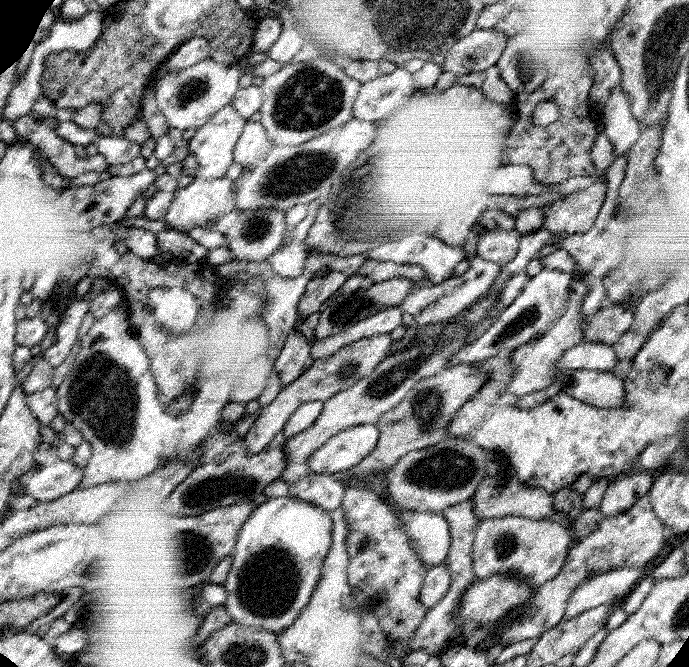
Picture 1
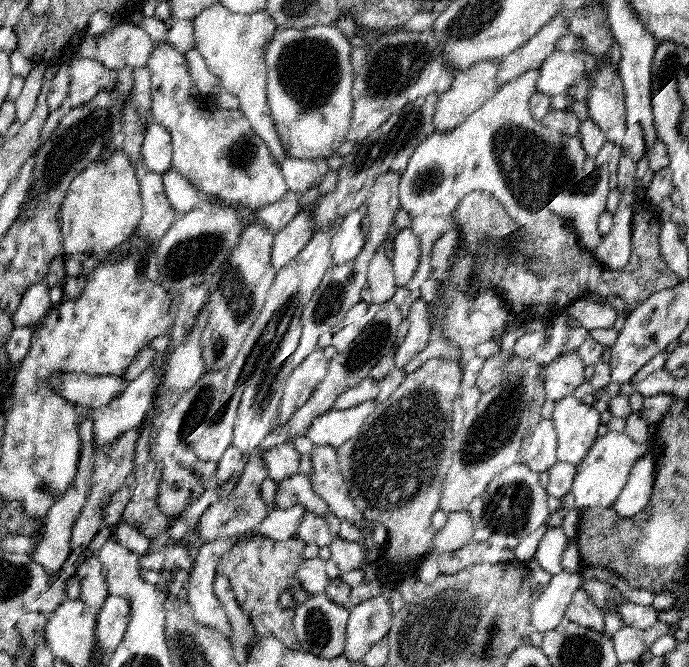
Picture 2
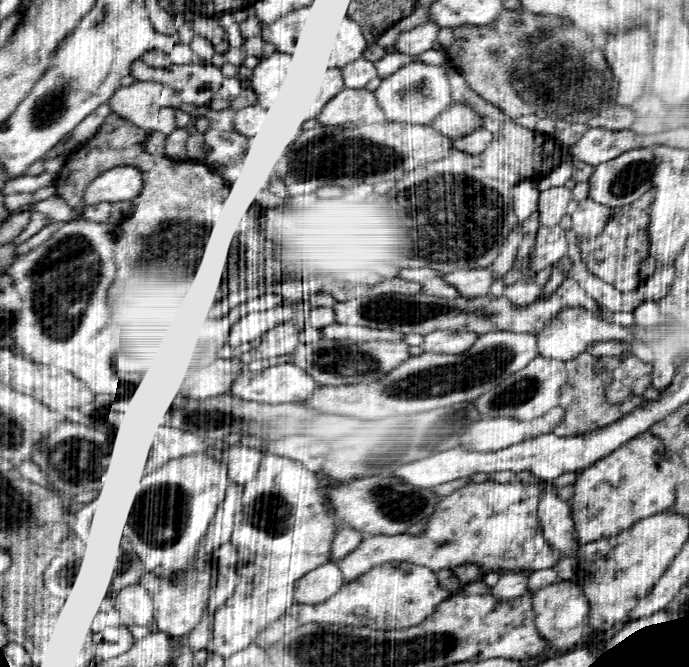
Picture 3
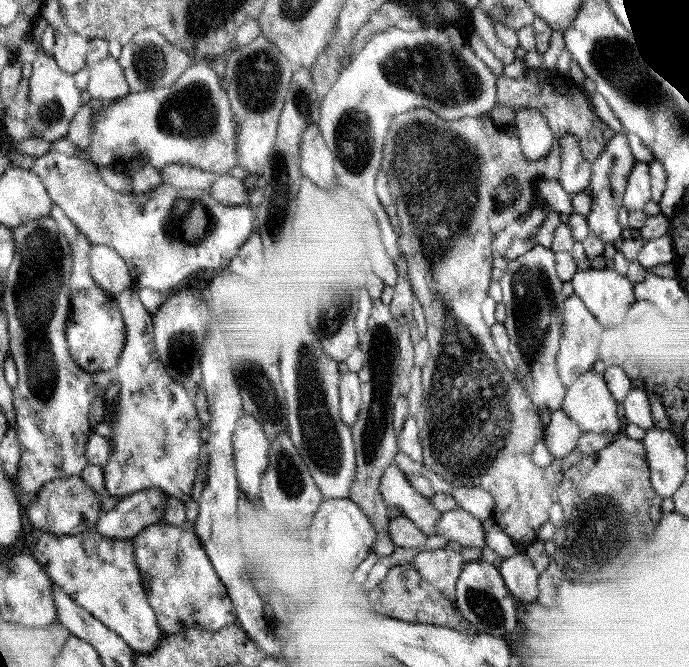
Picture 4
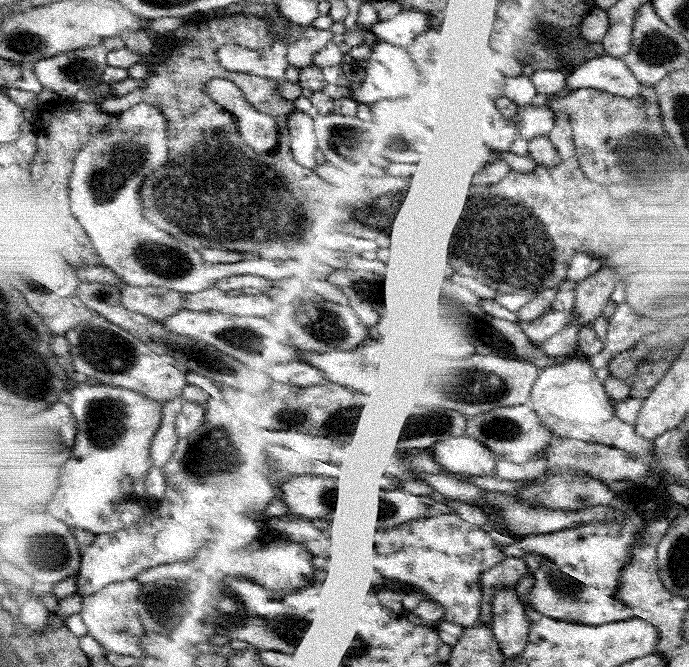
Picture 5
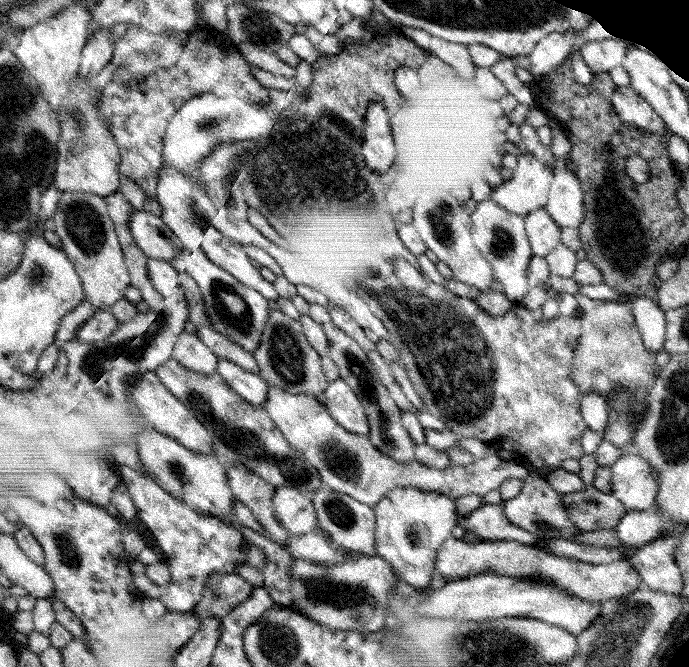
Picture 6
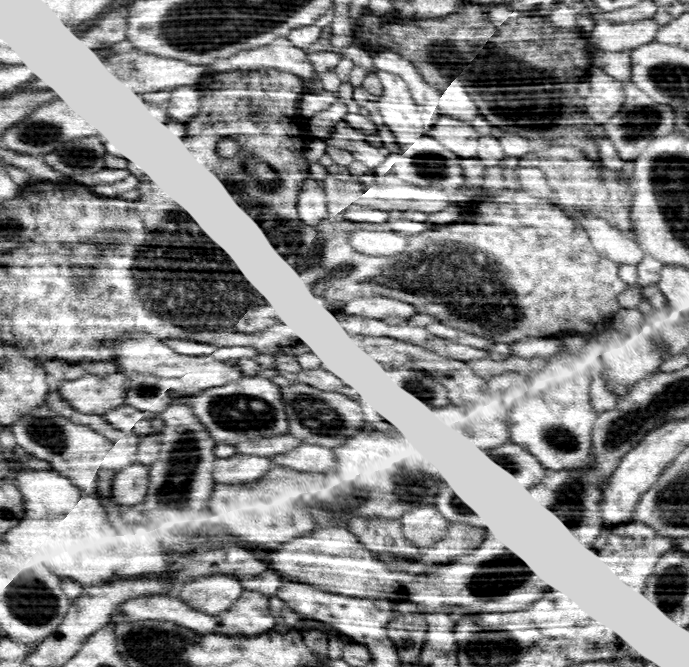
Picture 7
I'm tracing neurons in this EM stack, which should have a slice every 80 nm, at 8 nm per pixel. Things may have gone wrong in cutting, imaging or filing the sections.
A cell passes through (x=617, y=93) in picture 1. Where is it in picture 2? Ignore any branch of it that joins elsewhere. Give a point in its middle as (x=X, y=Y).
(x=207, y=611)

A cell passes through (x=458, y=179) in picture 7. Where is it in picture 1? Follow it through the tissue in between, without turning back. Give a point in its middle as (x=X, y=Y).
(x=254, y=145)

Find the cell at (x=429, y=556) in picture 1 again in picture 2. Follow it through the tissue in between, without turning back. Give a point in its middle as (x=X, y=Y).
(x=181, y=196)

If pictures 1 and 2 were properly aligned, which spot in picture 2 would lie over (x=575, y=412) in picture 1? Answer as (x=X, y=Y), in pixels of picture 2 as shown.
(x=108, y=359)

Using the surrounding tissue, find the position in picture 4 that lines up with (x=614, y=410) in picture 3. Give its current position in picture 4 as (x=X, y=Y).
(x=256, y=577)

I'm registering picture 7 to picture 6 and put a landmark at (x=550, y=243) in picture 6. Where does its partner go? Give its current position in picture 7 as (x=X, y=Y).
(x=472, y=139)

